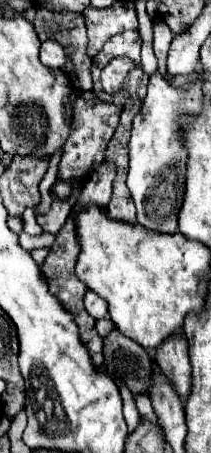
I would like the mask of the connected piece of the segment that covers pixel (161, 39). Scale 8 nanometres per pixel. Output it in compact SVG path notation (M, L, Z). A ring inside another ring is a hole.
M159 20L153 24L153 49L158 60L158 71L165 74L167 71L167 55L173 39L173 33L169 26Z

